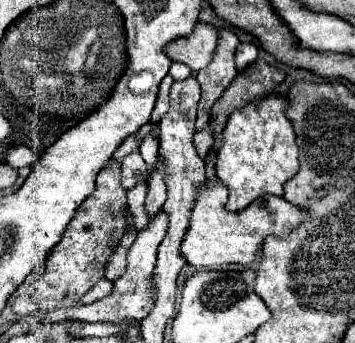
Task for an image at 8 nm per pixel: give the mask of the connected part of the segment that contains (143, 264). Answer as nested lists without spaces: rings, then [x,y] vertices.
[[[160,210],[160,214],[156,214],[156,218],[152,218],[146,226],[146,230],[138,232],[138,238],[136,242],[130,246],[128,250],[128,266],[126,266],[126,272],[122,278],[118,278],[114,282],[114,292],[98,302],[92,302],[92,304],[80,304],[76,308],[67,309],[52,309],[46,312],[41,317],[41,322],[55,323],[62,320],[78,320],[82,322],[98,322],[98,320],[104,320],[104,322],[124,322],[124,320],[142,320],[146,318],[150,312],[152,312],[152,306],[154,306],[154,298],[152,298],[152,270],[156,266],[156,250],[158,250],[158,244],[164,240],[164,230],[168,226],[168,216]]]

